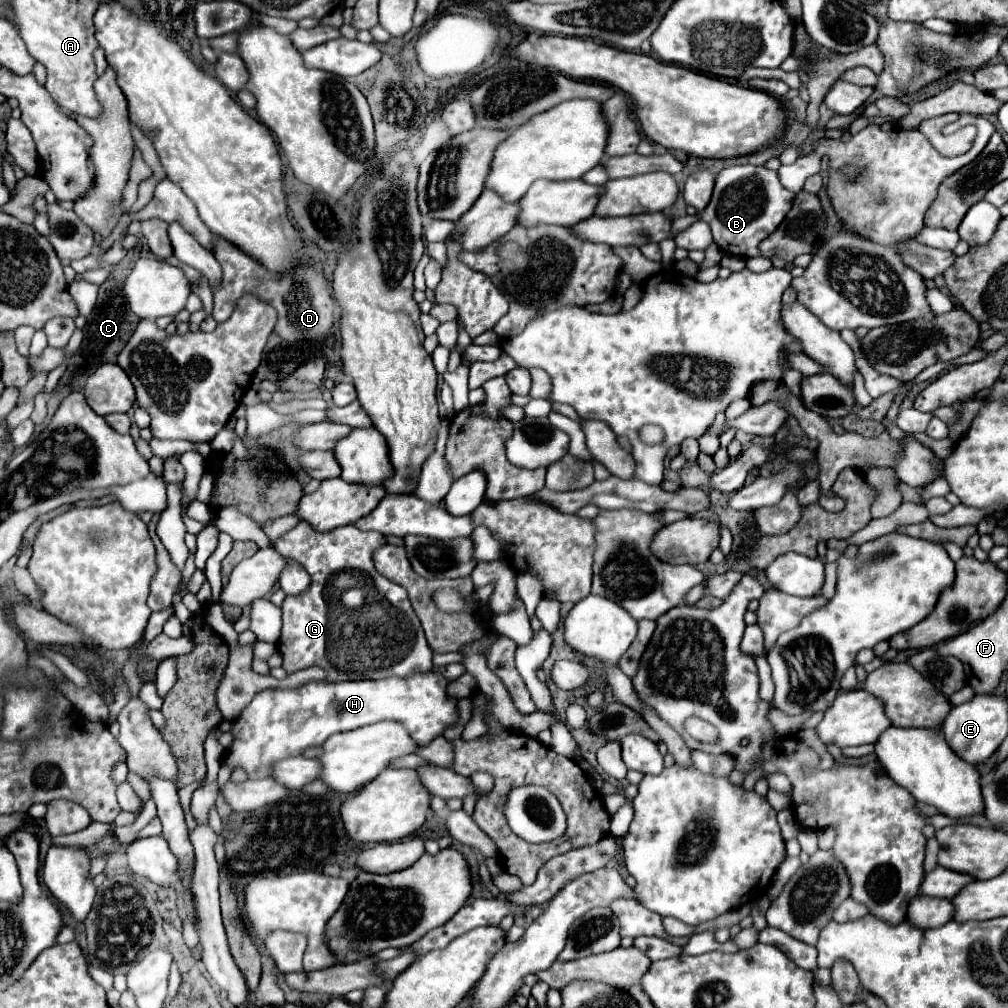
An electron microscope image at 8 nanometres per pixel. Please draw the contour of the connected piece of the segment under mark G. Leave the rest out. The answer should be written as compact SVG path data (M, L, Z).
M304 521L272 543L280 555L302 563L312 579L308 591L300 595L288 595L280 607L284 625L276 647L284 659L282 667L288 673L318 665L328 673L328 681L352 681L408 677L412 673L428 673L432 669L432 649L426 643L422 625L410 605L408 593L404 587L384 579L374 569L372 551L384 543L384 537L376 531L360 531L354 525L344 525L328 533L320 533Z

